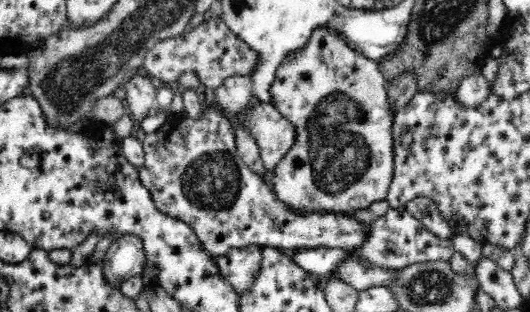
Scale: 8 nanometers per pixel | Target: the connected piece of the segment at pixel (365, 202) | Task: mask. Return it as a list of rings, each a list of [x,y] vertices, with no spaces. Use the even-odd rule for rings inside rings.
[[[317,26],[308,37],[308,42],[294,53],[287,54],[276,69],[274,80],[269,86],[269,95],[271,103],[288,122],[292,123],[295,130],[295,141],[290,150],[283,156],[282,161],[272,170],[274,178],[274,193],[276,199],[286,207],[286,211],[293,214],[342,214],[348,218],[354,218],[356,214],[368,209],[374,202],[379,202],[387,198],[389,186],[392,183],[395,174],[394,160],[394,133],[392,128],[394,124],[394,107],[388,99],[388,80],[384,73],[380,71],[380,61],[374,58],[368,58],[364,53],[348,45],[348,38],[342,36],[336,29],[330,26]]]

